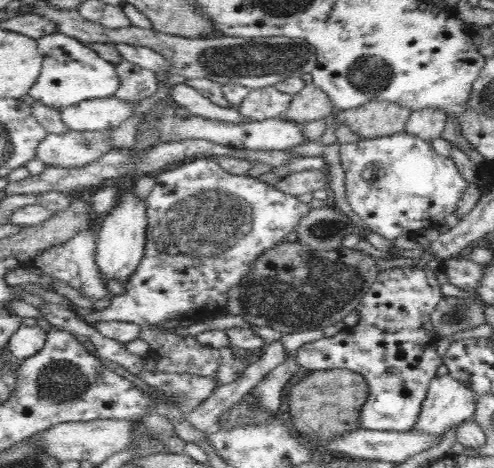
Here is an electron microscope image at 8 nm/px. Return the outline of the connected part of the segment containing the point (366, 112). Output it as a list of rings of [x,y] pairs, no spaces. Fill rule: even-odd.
[[[369,101],[360,107],[341,113],[342,120],[352,129],[354,134],[362,139],[371,139],[379,136],[390,136],[396,133],[404,133],[409,116],[412,114],[408,109],[386,101]]]

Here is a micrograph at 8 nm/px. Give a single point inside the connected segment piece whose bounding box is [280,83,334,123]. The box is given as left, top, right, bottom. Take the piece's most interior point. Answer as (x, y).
(311, 103)

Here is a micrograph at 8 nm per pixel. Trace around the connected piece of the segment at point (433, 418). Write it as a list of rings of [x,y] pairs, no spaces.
[[[450,373],[435,375],[412,431],[442,435],[452,426],[472,418],[478,397],[476,391],[460,383]]]

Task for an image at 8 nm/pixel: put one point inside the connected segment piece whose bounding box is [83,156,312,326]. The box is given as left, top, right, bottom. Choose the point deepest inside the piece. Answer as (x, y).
(206, 227)

